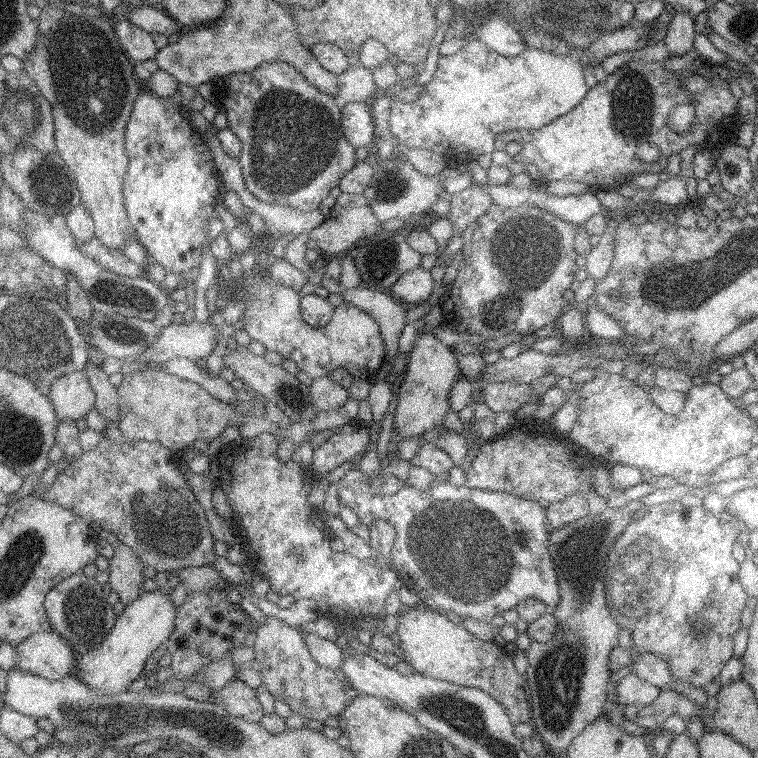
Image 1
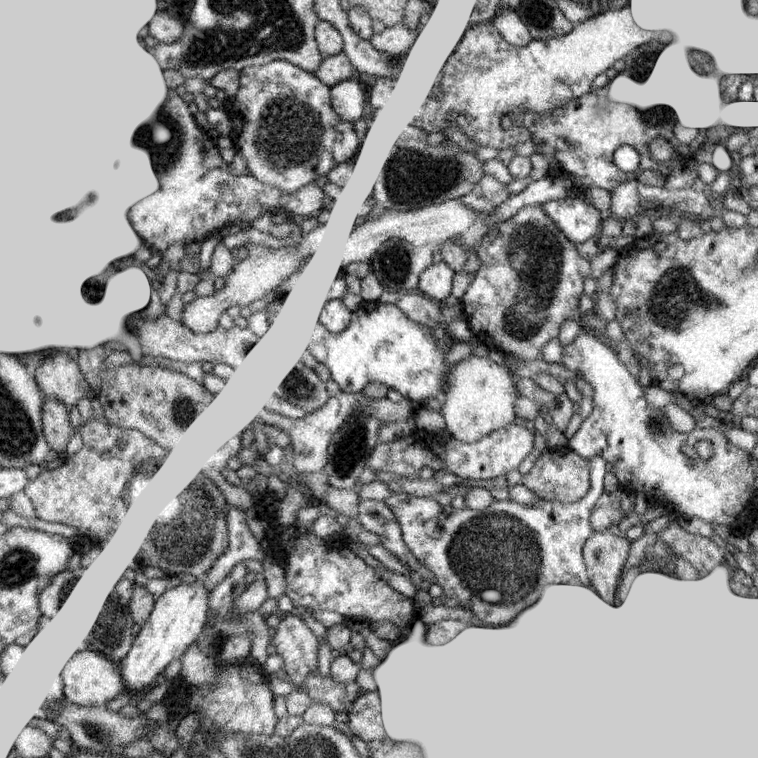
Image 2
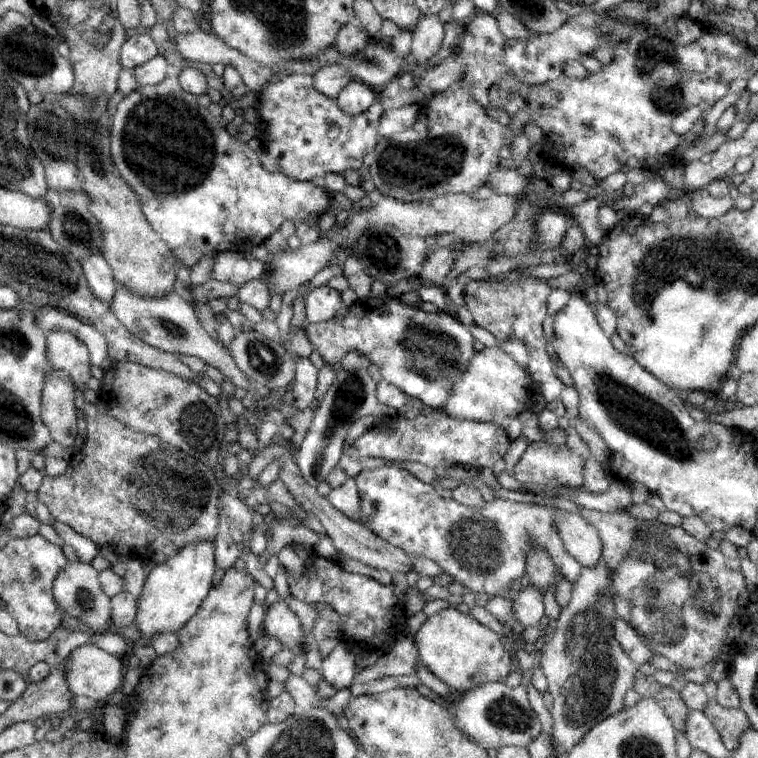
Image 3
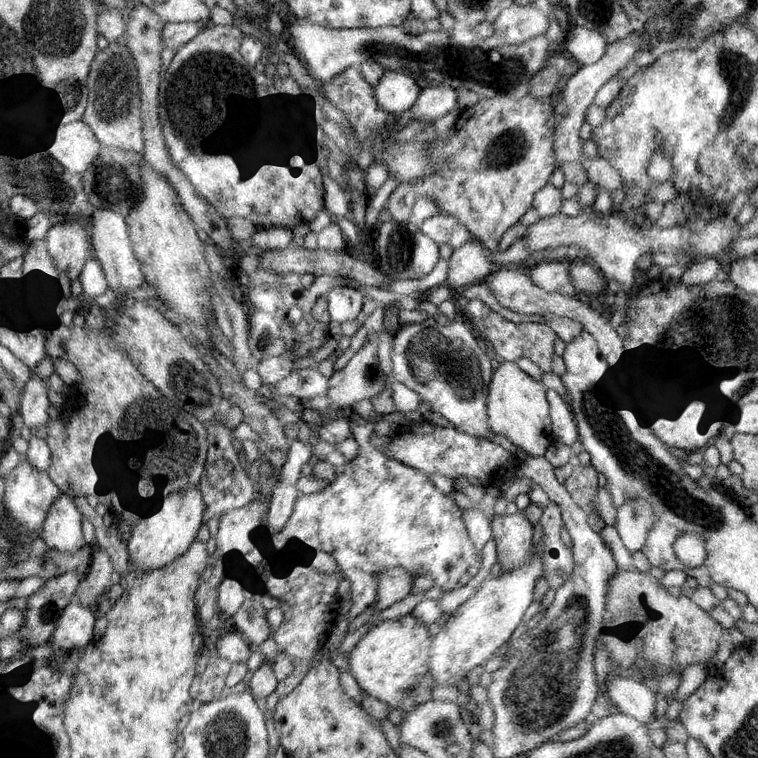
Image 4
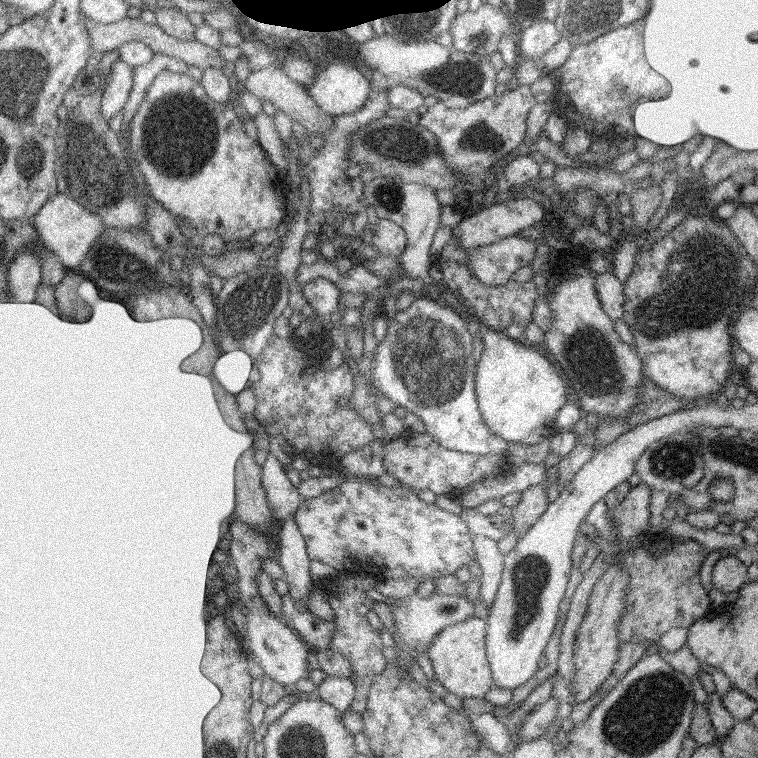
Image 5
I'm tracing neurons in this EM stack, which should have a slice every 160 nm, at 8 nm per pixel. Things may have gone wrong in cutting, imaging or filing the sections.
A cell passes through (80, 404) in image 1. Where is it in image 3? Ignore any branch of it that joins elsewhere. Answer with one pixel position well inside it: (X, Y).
(65, 352)

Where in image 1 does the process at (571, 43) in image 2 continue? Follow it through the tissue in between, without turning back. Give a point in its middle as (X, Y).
(477, 96)

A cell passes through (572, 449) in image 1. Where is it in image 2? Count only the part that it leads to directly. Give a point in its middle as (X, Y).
(558, 475)

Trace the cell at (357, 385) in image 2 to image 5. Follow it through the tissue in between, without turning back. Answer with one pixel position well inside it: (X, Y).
(426, 360)

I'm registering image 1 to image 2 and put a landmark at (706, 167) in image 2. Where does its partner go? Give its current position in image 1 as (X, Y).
(694, 163)

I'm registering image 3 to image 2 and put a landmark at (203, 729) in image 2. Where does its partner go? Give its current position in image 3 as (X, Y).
(191, 721)

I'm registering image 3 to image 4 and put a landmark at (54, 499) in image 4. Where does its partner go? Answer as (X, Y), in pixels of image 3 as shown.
(59, 551)

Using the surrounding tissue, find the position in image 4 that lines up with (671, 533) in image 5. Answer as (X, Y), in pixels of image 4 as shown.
(645, 584)

